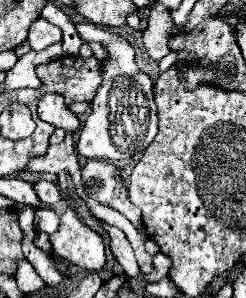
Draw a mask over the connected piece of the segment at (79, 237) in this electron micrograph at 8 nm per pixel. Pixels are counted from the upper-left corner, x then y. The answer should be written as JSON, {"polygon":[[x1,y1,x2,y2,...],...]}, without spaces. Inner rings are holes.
{"polygon":[[62,172,56,180,56,186,60,188,62,196,70,200,68,210,60,216,58,232,50,236,52,244,52,256,66,260,68,264,74,264,88,272,102,270,106,256,104,256,104,242,100,234,90,230,86,224,80,222,80,218,74,212,72,198,66,192,66,174]]}

